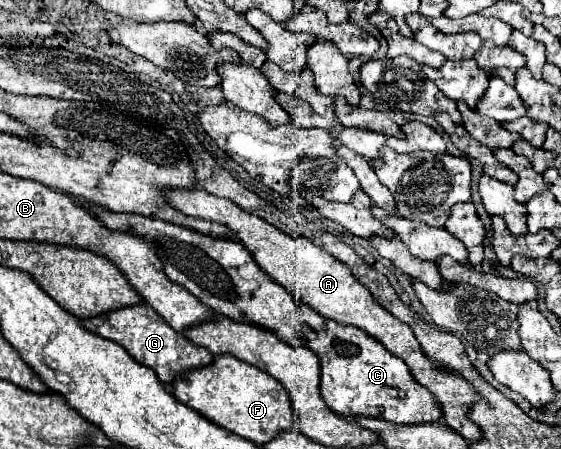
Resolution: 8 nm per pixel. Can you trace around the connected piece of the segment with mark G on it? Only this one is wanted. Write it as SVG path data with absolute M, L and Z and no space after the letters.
M147 304L125 306L119 310L107 312L103 316L85 318L81 320L81 326L105 340L113 340L121 344L139 364L155 370L155 374L163 384L171 384L171 380L181 372L185 372L187 368L205 366L213 360L213 354L207 348L191 344L181 332L175 332L169 324L165 324L165 320L157 312L153 312L153 308L149 308Z

